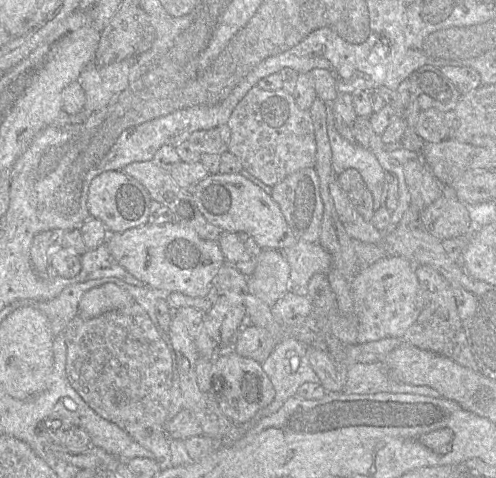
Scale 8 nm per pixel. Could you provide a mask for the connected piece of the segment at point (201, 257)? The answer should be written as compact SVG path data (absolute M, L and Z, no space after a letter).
M174 221L150 224L112 233L107 244L112 257L148 286L167 293L204 296L214 288L214 279L226 263L219 244L200 237L189 225Z

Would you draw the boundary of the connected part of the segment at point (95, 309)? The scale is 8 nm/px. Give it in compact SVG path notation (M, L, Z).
M106 283L87 291L79 304L79 314L90 319L132 304L134 298L122 287Z

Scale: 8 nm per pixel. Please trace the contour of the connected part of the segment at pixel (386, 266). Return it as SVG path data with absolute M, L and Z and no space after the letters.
M386 255L361 270L352 280L348 280L353 300L352 313L358 322L358 344L377 341L386 337L402 337L415 323L430 301L428 290L422 287L417 278L417 266L418 264L413 260L398 255Z

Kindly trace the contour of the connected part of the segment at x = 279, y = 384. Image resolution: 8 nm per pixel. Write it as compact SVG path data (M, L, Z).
M294 337L278 342L272 353L262 362L264 372L270 378L275 398L266 407L260 409L255 420L268 416L285 403L306 382L319 382L319 378L311 366L307 353L310 346L304 345Z

